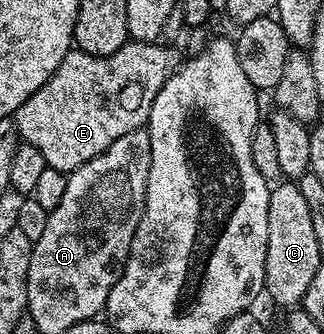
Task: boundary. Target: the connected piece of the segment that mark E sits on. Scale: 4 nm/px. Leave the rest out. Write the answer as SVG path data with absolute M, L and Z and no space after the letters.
M129 41L118 53L106 57L94 57L79 49L68 51L50 81L16 110L17 136L39 149L48 166L65 173L77 171L86 161L110 149L118 137L147 124L154 97L182 62L181 52L172 47L160 41Z

